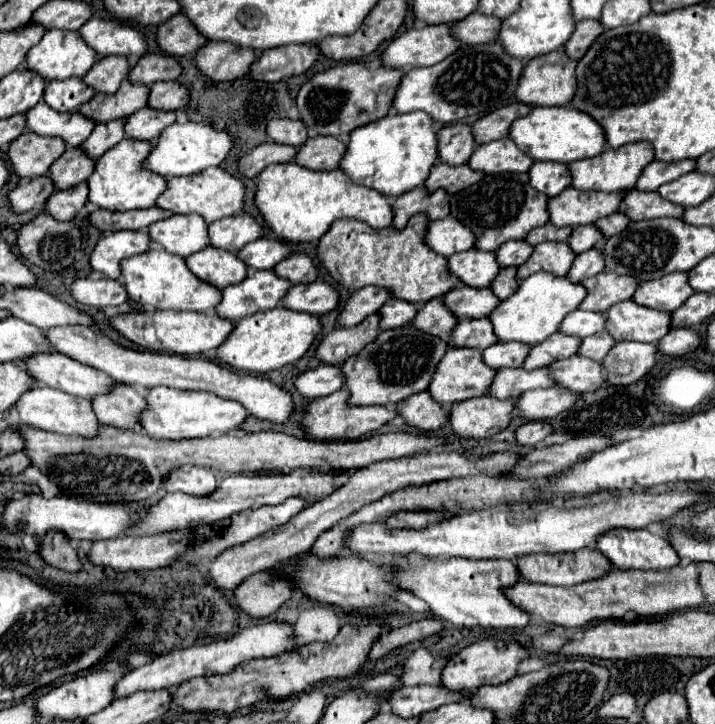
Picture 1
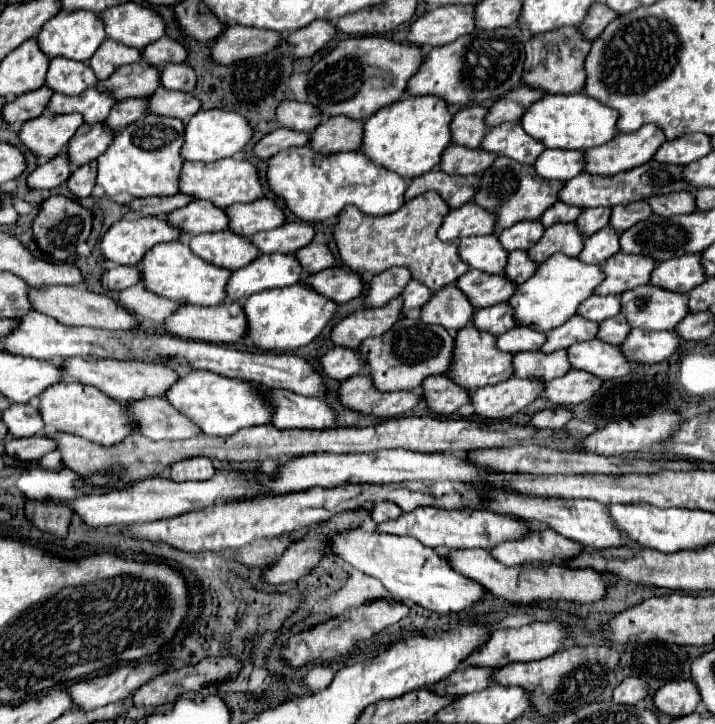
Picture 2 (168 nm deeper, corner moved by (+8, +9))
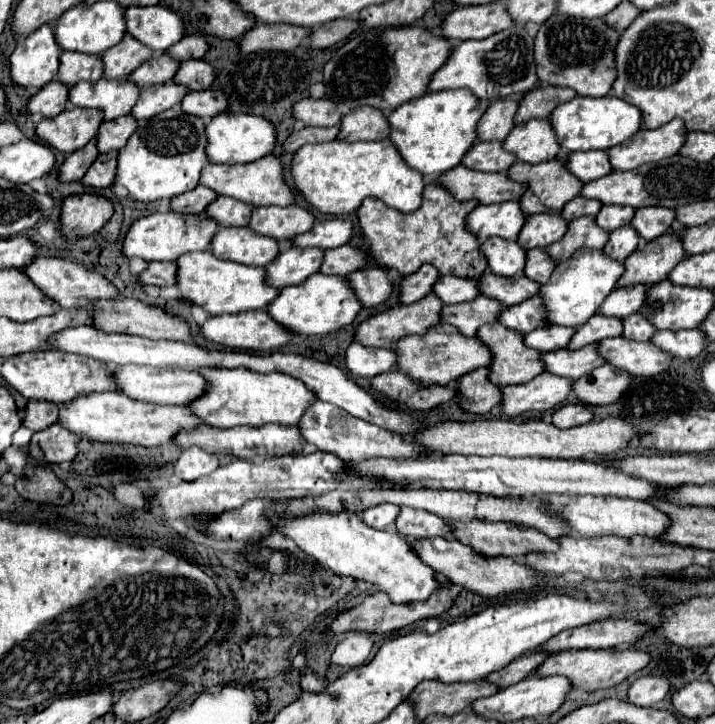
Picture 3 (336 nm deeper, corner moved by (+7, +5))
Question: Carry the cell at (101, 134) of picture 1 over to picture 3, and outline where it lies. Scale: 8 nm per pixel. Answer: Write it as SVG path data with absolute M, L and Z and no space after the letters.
M169 81L163 85L149 85L141 89L141 95L133 107L133 117L137 121L145 121L165 109L171 109L173 105L181 103L181 99L185 97L187 89Z

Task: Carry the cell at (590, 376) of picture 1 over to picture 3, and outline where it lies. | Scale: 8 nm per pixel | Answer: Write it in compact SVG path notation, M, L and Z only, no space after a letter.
M621 337L603 339L597 347L597 353L611 367L629 373L631 377L651 377L663 373L671 365L671 357L663 351L657 351L649 341L625 341Z

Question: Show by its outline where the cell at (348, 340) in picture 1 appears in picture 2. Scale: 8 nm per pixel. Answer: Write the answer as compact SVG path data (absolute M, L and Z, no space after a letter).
M396 297L384 307L362 309L340 319L332 329L332 341L334 345L356 349L362 345L364 339L380 337L384 335L384 331L390 331L392 325L402 317L402 299Z

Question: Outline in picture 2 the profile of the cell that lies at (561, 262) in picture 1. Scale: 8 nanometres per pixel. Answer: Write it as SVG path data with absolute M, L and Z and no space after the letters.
M556 223L546 229L540 243L536 243L528 253L536 263L544 263L554 253L578 257L584 249L586 235L580 235L576 223Z

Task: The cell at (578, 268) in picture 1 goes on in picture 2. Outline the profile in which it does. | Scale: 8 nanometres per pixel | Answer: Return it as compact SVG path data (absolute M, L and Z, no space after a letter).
M604 227L586 239L580 259L584 263L602 263L620 251L620 233L614 227Z

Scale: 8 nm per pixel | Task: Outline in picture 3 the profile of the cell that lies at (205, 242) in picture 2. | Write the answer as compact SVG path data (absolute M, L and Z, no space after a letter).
M219 227L209 249L215 257L249 267L265 267L279 253L275 239L257 235L249 227Z

